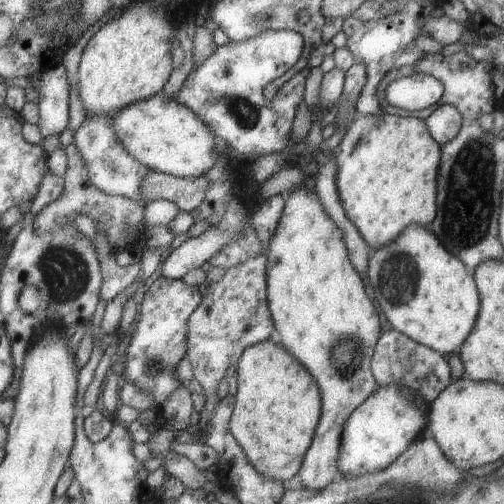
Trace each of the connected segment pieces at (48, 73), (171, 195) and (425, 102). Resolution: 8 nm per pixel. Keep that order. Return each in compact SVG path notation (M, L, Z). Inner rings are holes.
M63 65L44 70L39 79L37 84L40 92L38 128L44 140L52 134L60 136L68 128L71 87Z
M150 169L142 178L140 192L149 202L167 199L174 202L181 211L190 213L204 202L208 186L210 180L205 177L180 178Z
M416 72L392 83L387 89L387 100L391 106L402 110L419 111L436 104L443 92L440 80L433 75Z

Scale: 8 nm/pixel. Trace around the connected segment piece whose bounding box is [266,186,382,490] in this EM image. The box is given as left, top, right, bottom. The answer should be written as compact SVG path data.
M302 186L290 194L266 252L268 305L276 331L280 334L280 344L308 370L318 384L322 398L320 422L316 426L312 444L304 456L299 471L300 482L310 490L323 490L339 476L337 459L346 420L378 388L371 362L378 340L382 336L380 316L364 287L363 279L350 261L340 228L328 218L318 194L312 188Z

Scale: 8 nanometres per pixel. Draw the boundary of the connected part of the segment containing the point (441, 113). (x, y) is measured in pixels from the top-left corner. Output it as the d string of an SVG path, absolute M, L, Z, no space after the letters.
M438 106L425 120L432 138L438 145L450 143L460 133L463 124L462 114L454 106Z

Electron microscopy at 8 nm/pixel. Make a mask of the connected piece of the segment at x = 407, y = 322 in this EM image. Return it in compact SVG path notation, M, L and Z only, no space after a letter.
M408 225L402 230L402 234L398 234L398 238L392 240L390 244L372 251L368 260L368 276L370 277L372 296L378 301L378 306L380 306L382 312L384 312L388 321L390 321L393 329L406 334L406 336L418 342L418 344L422 344L444 356L448 356L458 352L460 346L462 346L466 338L470 335L470 332L474 329L478 314L480 313L480 298L473 271L466 267L454 254L446 250L446 246L443 246L437 237L434 238L435 235L430 230L426 230L426 228L428 227Z

